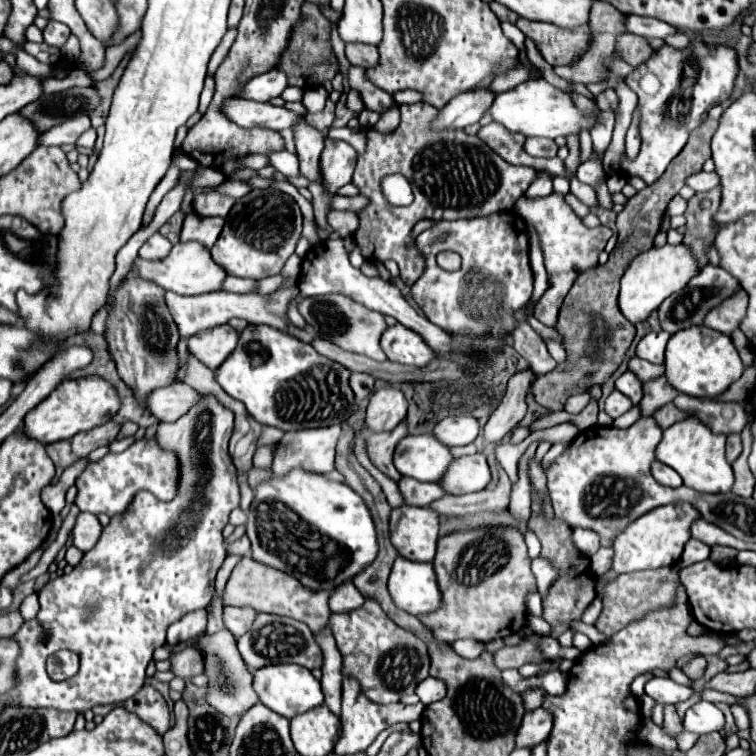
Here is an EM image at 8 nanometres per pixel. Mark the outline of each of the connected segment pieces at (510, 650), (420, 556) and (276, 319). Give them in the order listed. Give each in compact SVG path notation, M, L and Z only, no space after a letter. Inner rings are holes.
M526 638L518 646L506 646L494 654L494 664L500 670L506 668L520 668L528 662L544 662L542 654L536 650L536 638Z
M400 506L392 510L390 534L400 556L412 562L432 562L436 554L440 518L430 508Z
M298 288L280 290L270 296L258 296L258 294L234 294L234 292L210 292L210 294L198 294L198 296L180 296L174 292L166 292L166 306L178 326L180 338L190 338L202 330L216 328L220 324L226 324L230 318L244 318L250 324L268 324L278 330L286 330L286 306L290 298L300 294Z

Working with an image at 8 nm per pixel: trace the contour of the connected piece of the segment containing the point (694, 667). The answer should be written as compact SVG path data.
M694 656L692 660L688 660L684 666L682 666L682 672L692 678L692 680L698 680L702 674L704 674L704 668L706 668L706 658L704 656Z

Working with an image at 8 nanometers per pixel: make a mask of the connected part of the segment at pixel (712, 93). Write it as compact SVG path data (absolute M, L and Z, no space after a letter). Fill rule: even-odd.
M696 36L690 38L690 44L686 48L674 48L664 44L662 48L654 50L648 62L636 66L634 72L626 76L626 84L638 94L642 148L634 160L630 160L626 154L622 156L622 174L640 176L646 184L654 184L664 174L672 158L676 158L678 152L686 146L690 132L706 120L708 110L732 96L738 70L740 68L736 48L704 44ZM646 72L652 72L660 80L660 90L654 96L644 96L638 86L640 78Z

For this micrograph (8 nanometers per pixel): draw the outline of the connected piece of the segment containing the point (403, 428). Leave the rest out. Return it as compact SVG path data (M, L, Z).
M402 420L394 430L390 432L380 432L380 434L366 434L368 448L370 448L370 460L374 462L374 466L378 466L386 476L390 476L392 480L400 480L402 474L396 470L392 458L394 458L394 450L396 444L408 436L408 422Z

